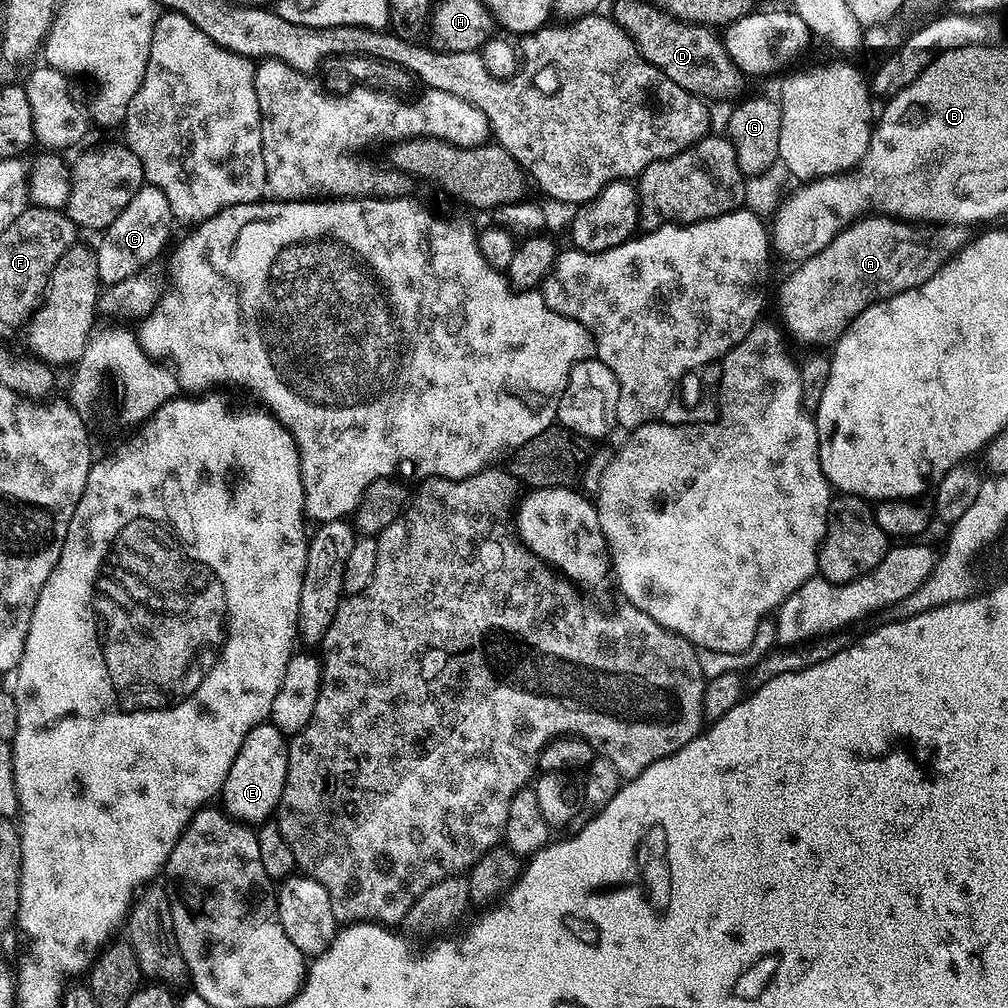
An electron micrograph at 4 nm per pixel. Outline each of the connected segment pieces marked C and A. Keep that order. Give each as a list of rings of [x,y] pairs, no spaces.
[[[149,184],[141,187],[127,203],[125,210],[122,210],[122,214],[101,233],[102,240],[95,247],[97,276],[101,285],[114,286],[155,263],[168,240],[172,224],[174,217],[162,190]]]
[[[868,214],[851,221],[821,252],[797,263],[793,267],[796,269],[781,282],[779,319],[787,335],[804,344],[812,344],[808,346],[831,345],[863,308],[880,300],[889,300],[894,294],[914,290],[922,286],[922,282],[934,278],[941,266],[950,262],[970,243],[968,232],[970,228],[967,224],[919,224],[879,214]]]

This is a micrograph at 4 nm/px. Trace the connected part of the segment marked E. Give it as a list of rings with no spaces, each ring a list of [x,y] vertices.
[[[265,722],[259,724],[258,726],[254,726],[254,730],[250,730],[250,734],[246,734],[244,736],[244,741],[242,742],[242,746],[238,750],[238,754],[234,758],[234,762],[230,766],[230,772],[226,774],[226,782],[224,783],[222,789],[222,807],[228,815],[235,817],[236,820],[241,822],[253,822],[252,820],[256,820],[255,822],[264,822],[269,819],[275,813],[276,807],[278,806],[278,802],[282,798],[282,786],[286,786],[286,770],[288,769],[288,740],[284,733],[282,733],[279,729],[275,727],[271,722]]]

